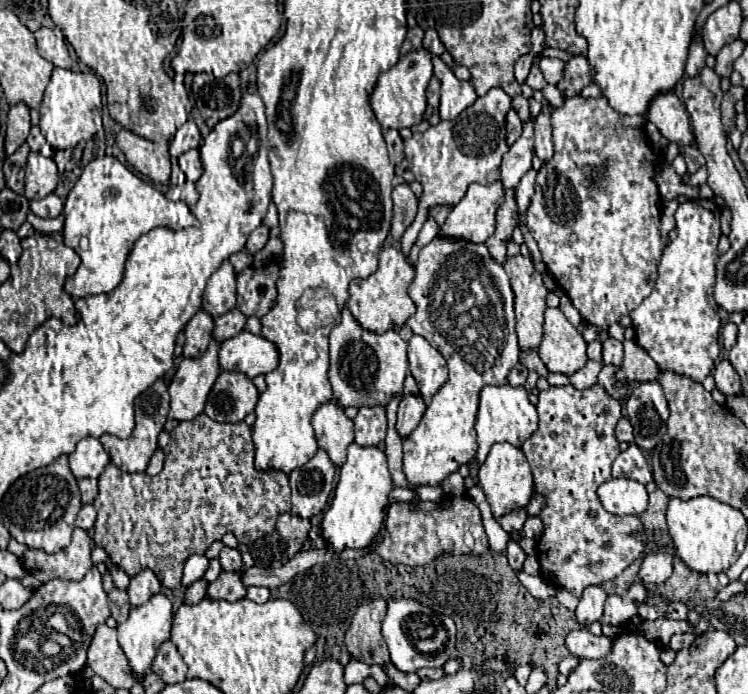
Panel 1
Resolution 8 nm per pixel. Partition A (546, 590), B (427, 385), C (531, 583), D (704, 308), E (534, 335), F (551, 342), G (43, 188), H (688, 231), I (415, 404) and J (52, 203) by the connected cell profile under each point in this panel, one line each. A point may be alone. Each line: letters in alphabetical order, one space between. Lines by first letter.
A C
B
D H
E
F
G
I
J

